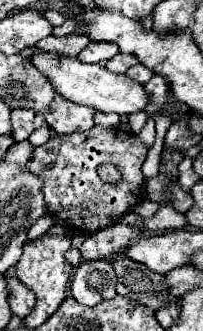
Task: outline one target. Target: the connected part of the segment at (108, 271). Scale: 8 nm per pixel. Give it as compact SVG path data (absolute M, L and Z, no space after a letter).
M83 261L71 277L71 297L81 305L97 305L103 299L113 299L115 271L109 261Z

